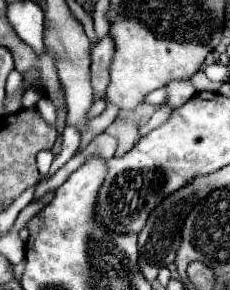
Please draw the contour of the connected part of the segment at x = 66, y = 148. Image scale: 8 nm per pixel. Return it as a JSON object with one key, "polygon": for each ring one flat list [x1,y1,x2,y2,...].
{"polygon":[[73,126,65,127,62,134,62,140,62,150,54,158,50,170,48,174,46,174,46,178,42,178,42,180,50,179,59,168,61,168,75,155,81,142,81,135,79,130]]}

